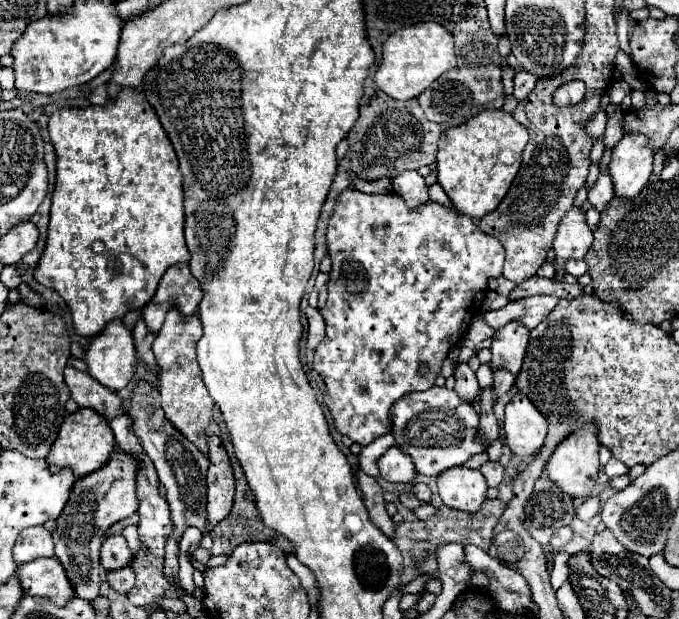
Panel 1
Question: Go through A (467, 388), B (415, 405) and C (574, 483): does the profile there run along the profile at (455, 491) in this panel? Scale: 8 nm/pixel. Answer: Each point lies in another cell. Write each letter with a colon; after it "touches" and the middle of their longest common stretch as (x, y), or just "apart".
A: apart
B: touches (449, 467)
C: apart

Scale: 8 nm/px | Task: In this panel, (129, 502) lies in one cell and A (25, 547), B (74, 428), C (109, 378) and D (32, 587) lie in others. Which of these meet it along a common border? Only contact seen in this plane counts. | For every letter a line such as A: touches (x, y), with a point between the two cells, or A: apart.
A: touches (53, 543)
B: touches (101, 466)
C: apart
D: touches (66, 574)

